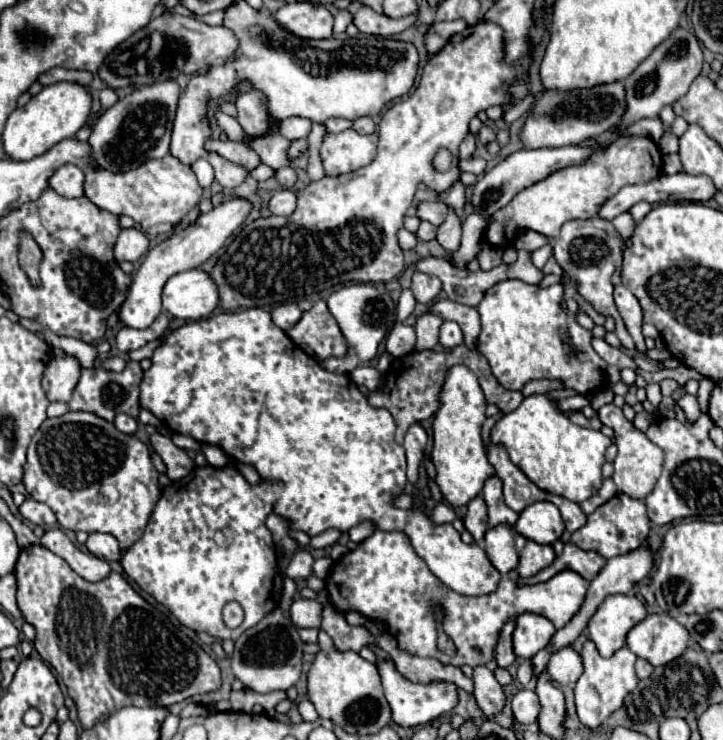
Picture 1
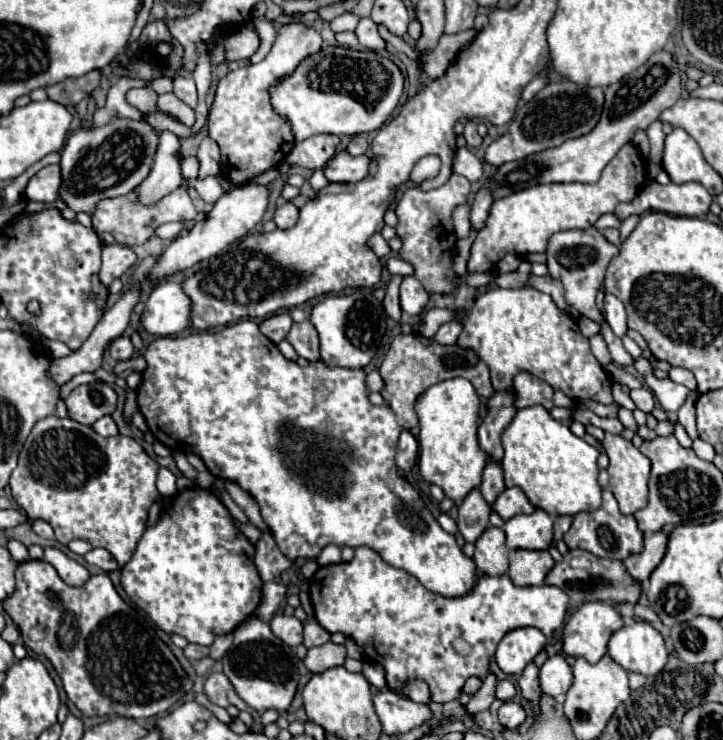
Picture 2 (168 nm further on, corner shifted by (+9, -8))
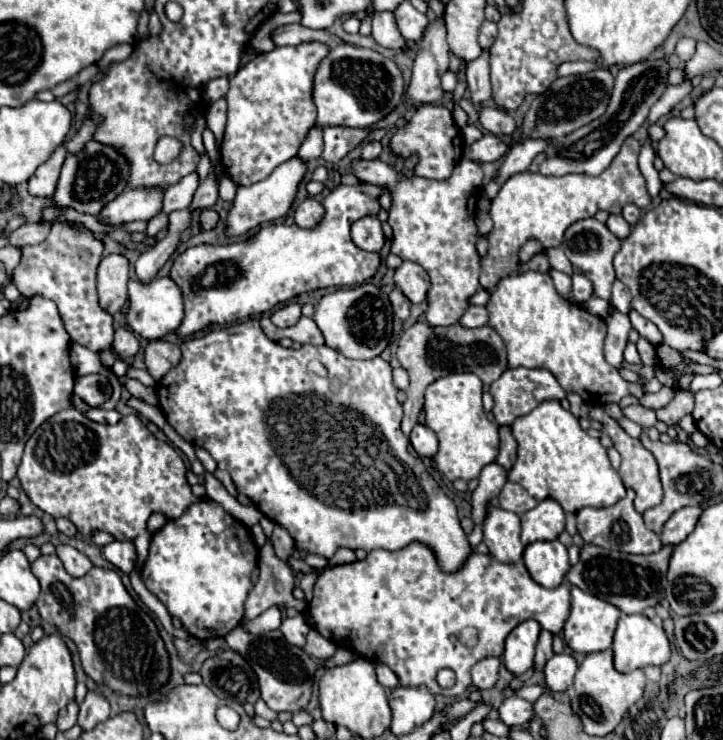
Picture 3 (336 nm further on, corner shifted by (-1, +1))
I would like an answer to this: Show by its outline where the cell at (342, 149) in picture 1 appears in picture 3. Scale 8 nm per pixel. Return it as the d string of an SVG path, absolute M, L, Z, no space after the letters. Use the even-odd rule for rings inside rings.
M354 160L352 162L352 172L358 176L360 182L382 186L390 192L392 196L392 206L388 210L388 224L392 226L392 246L390 252L400 256L402 260L410 260L420 264L428 276L430 276L430 290L426 296L428 310L426 310L426 320L430 326L454 326L458 324L460 316L466 312L470 306L470 296L480 290L480 254L476 250L476 238L478 238L478 228L476 228L476 202L480 198L480 186L482 186L482 168L480 164L472 160L460 160L458 166L454 168L452 176L448 180L426 180L420 176L402 176L398 174L392 166L380 162L380 160Z

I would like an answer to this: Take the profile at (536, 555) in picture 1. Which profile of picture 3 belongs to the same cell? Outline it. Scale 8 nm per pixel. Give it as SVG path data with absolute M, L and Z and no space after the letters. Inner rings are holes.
M560 540L528 544L524 550L524 564L532 580L544 588L560 586L570 568L568 550Z

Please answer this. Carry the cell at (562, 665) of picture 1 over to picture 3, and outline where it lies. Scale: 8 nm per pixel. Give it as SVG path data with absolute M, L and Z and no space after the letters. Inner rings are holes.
M554 654L544 666L546 686L552 692L564 692L572 686L576 674L576 660L568 654Z

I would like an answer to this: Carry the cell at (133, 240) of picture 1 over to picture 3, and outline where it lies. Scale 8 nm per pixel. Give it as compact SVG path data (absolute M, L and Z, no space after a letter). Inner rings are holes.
M110 254L102 258L98 266L98 278L96 278L100 308L104 308L112 316L120 312L128 300L128 294L126 294L128 280L130 280L128 260L124 256Z

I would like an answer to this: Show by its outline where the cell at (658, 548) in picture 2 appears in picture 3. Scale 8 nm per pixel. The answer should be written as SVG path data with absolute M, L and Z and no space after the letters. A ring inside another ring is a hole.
M688 506L674 512L660 534L662 544L680 544L694 530L700 514L702 514L702 506Z

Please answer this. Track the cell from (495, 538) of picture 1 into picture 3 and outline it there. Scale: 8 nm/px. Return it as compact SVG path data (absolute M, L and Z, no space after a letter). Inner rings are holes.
M488 506L482 530L484 544L490 548L490 554L496 560L516 562L522 558L524 546L520 542L520 518L514 512Z

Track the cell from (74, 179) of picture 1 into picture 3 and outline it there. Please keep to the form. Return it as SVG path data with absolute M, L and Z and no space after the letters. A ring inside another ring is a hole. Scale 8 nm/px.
M58 146L50 158L38 166L38 170L28 180L28 192L32 196L52 196L56 190L56 180L66 158L66 148Z

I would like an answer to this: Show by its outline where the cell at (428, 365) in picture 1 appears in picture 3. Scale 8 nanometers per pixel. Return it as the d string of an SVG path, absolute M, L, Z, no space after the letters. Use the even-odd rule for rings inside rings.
M416 322L408 330L404 330L398 352L396 352L402 368L410 376L410 386L406 390L406 402L404 418L402 418L402 432L408 436L414 424L418 422L418 414L424 404L424 390L434 380L452 374L452 372L472 372L476 374L486 386L490 386L494 380L500 378L500 374L508 368L506 366L506 348L504 340L498 336L498 332L492 326L480 326L480 328L460 328L456 326L430 326L428 322Z

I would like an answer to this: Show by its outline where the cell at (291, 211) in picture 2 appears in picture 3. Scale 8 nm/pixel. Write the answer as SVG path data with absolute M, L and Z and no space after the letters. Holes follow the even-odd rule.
M316 198L304 200L294 214L294 220L300 228L314 228L324 218L324 206Z

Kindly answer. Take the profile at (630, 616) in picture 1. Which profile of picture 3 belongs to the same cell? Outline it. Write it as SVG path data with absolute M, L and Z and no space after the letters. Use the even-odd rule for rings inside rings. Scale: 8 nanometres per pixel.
M572 586L572 606L570 606L570 616L564 622L564 642L580 654L590 654L590 652L602 652L612 646L612 636L616 630L616 622L620 618L620 610L588 592L582 592L580 588Z

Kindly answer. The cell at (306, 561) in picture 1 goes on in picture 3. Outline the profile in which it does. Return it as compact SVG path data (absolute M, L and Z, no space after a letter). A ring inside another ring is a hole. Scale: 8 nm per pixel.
M272 606L272 608L268 608L266 612L262 612L258 618L254 618L254 620L244 620L240 626L242 626L246 632L258 636L258 634L272 632L272 630L280 628L280 618L282 618L282 614L280 614L278 606Z

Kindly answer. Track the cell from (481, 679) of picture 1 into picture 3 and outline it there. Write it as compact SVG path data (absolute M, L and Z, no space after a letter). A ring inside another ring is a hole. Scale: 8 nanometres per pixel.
M488 656L472 666L472 684L478 690L492 688L498 680L498 668L500 668L500 658Z

